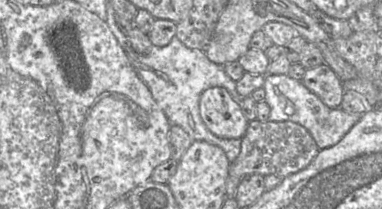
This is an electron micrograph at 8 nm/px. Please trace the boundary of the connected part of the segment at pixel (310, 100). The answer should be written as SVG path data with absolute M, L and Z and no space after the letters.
M266 74L262 88L265 91L264 101L270 107L269 120L292 121L302 125L310 132L320 150L336 145L363 115L348 113L340 107L328 107L301 81L288 75Z

